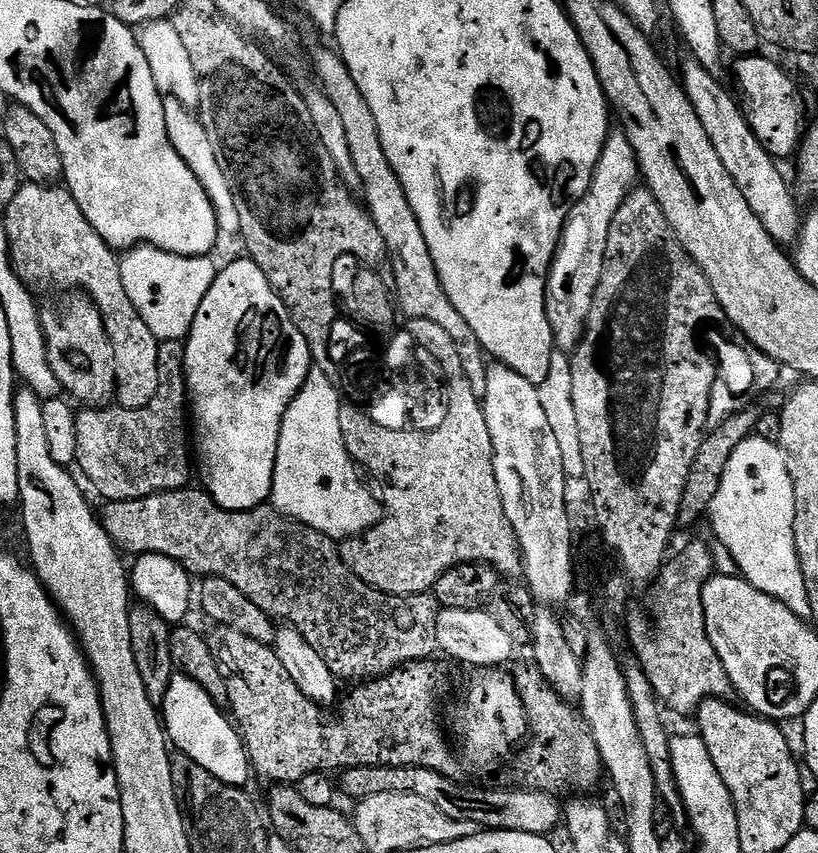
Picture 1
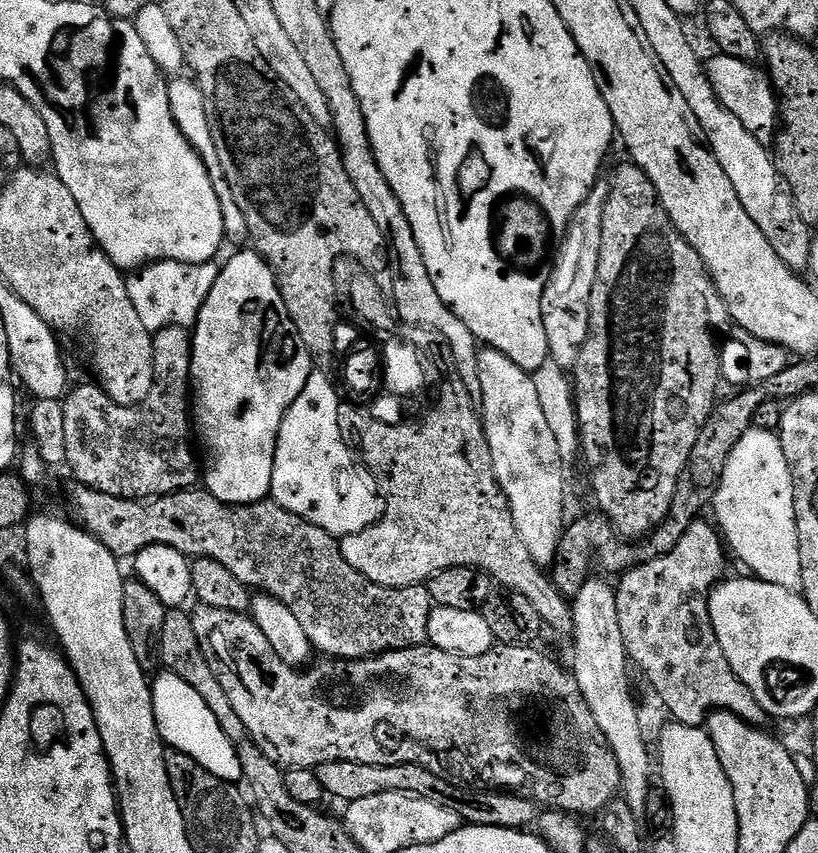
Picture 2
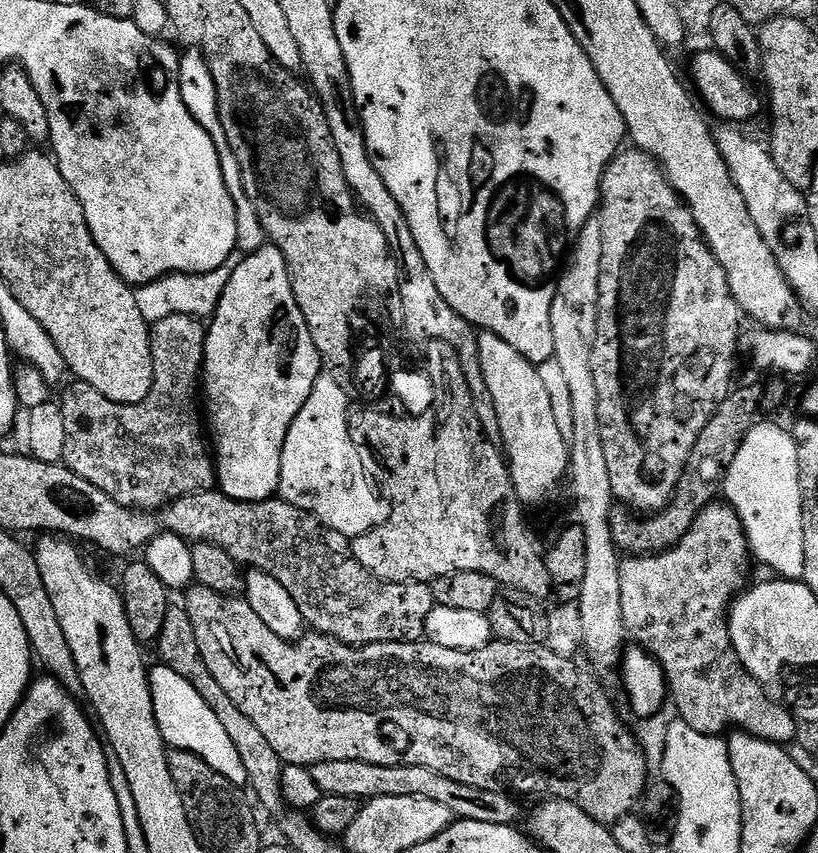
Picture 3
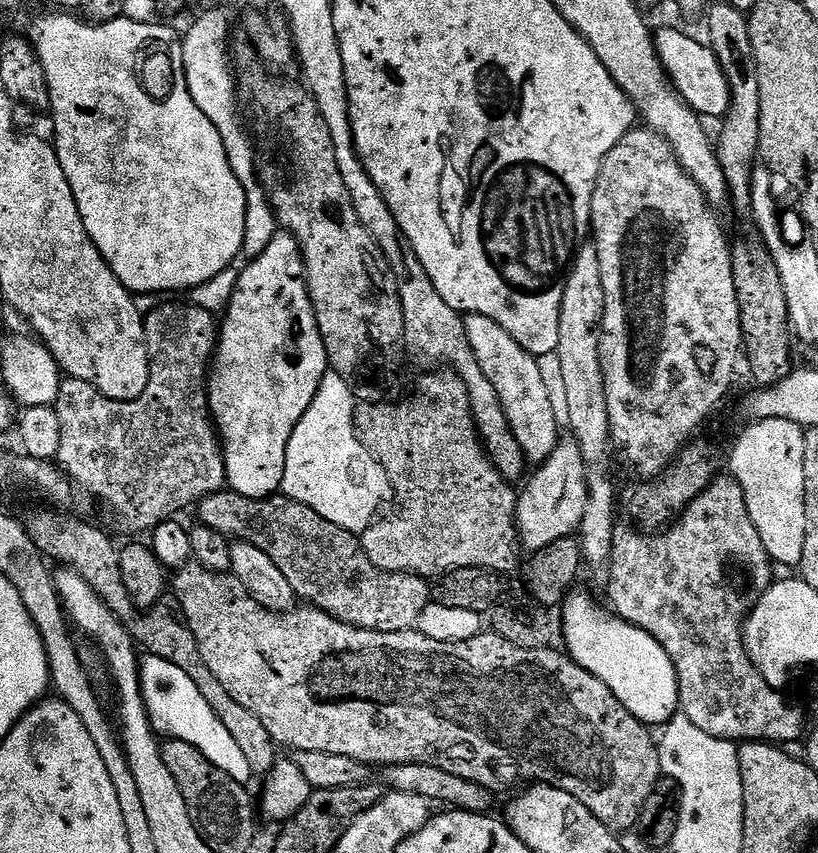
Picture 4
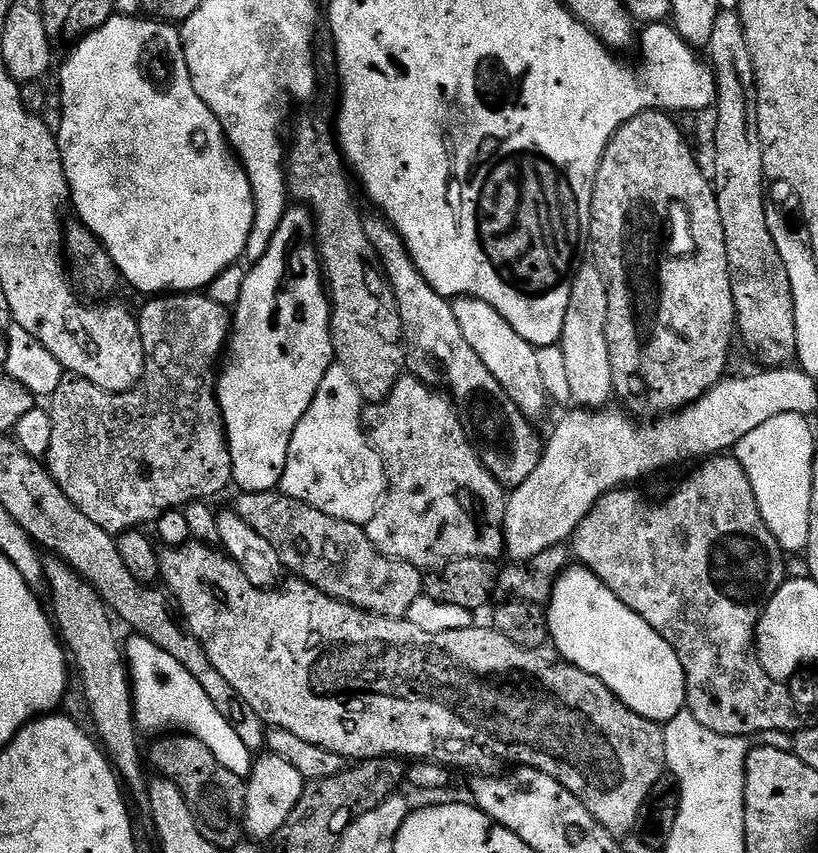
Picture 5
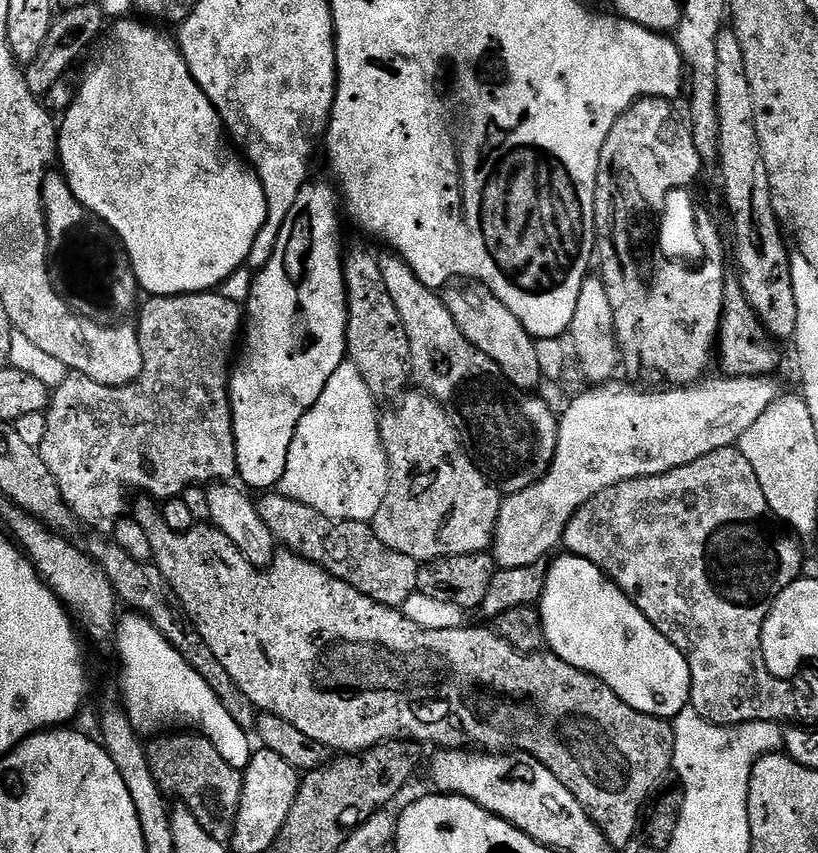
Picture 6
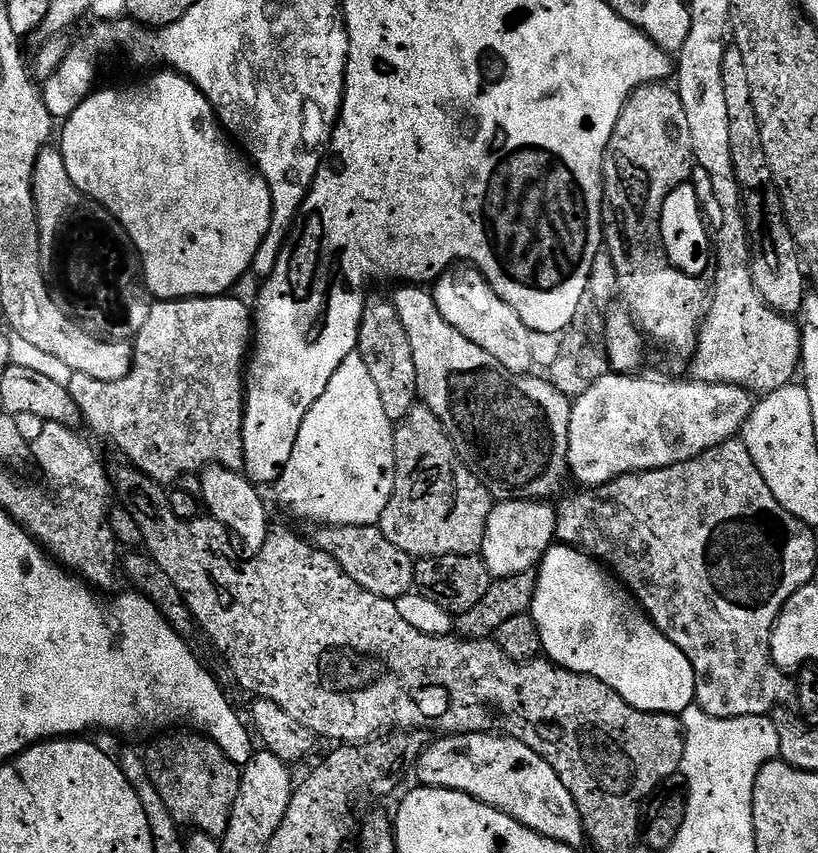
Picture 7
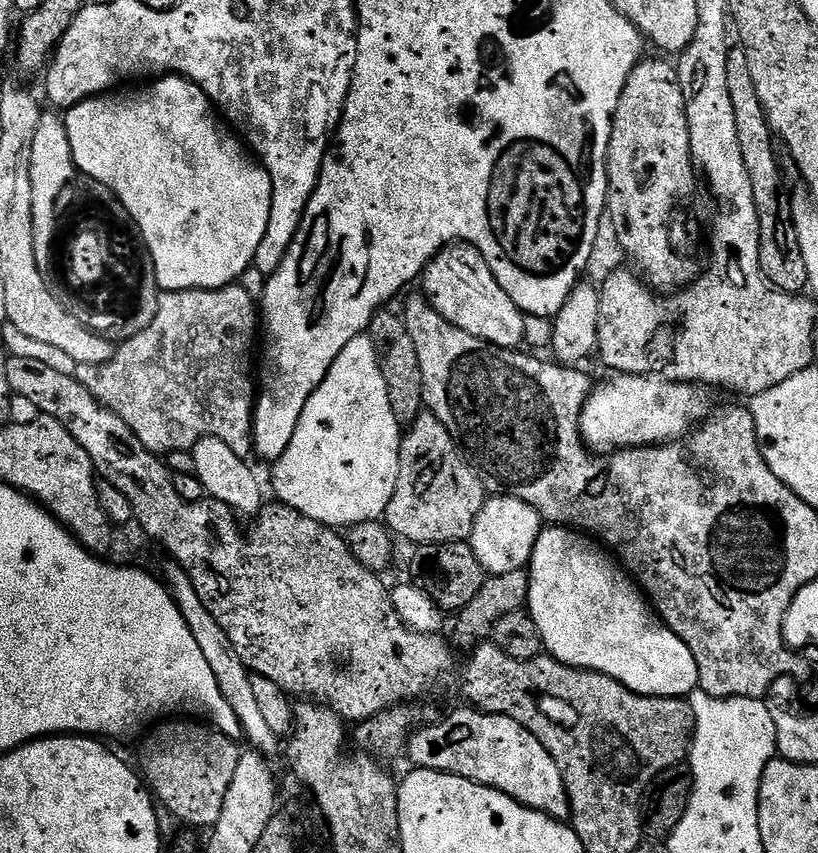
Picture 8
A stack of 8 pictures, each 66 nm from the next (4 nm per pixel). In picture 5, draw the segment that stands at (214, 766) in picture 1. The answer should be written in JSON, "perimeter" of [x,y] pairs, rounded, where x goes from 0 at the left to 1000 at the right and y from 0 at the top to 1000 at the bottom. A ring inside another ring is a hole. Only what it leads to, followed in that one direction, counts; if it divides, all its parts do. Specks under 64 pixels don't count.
{"perimeter":[[[163,744],[161,751],[154,755],[154,777],[161,800],[161,823],[166,828],[166,852],[172,859],[224,860],[236,863],[247,869],[281,903],[281,907],[302,912],[308,907],[311,884],[291,865],[289,853],[257,823],[257,814],[242,804],[242,795],[218,776],[218,771],[208,771],[203,762],[188,757],[176,746]]]}

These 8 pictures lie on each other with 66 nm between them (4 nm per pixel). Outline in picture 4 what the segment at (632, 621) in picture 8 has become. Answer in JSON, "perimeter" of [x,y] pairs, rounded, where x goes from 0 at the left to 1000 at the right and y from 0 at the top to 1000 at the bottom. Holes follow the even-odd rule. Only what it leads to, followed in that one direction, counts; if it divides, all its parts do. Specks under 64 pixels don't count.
{"perimeter":[[[704,692],[687,709],[689,716],[689,755],[693,768],[741,804],[787,849],[811,851],[828,838],[831,828],[829,790],[819,767],[795,743],[752,720],[737,717],[729,703]]]}

